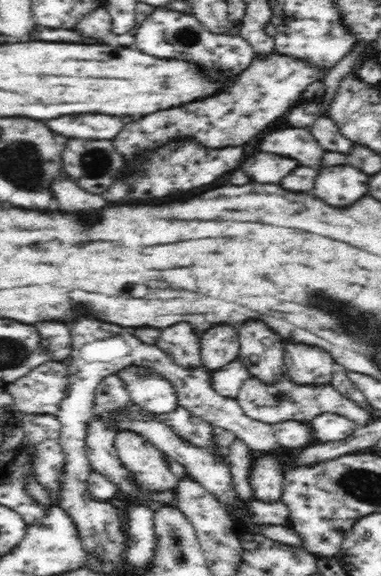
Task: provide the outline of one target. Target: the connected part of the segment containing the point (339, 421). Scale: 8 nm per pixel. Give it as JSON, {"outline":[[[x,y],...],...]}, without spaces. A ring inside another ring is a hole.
{"outline":[[[321,414],[314,422],[309,421],[308,424],[311,426],[311,435],[320,443],[344,440],[358,428],[352,420],[336,414]]]}

